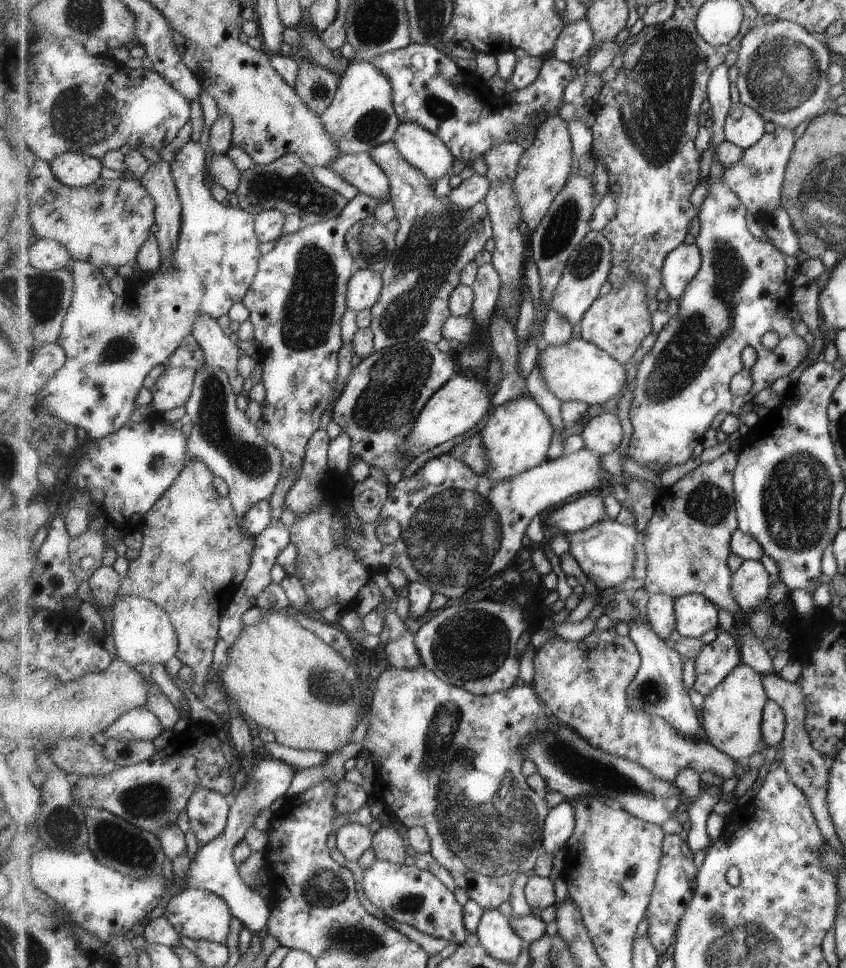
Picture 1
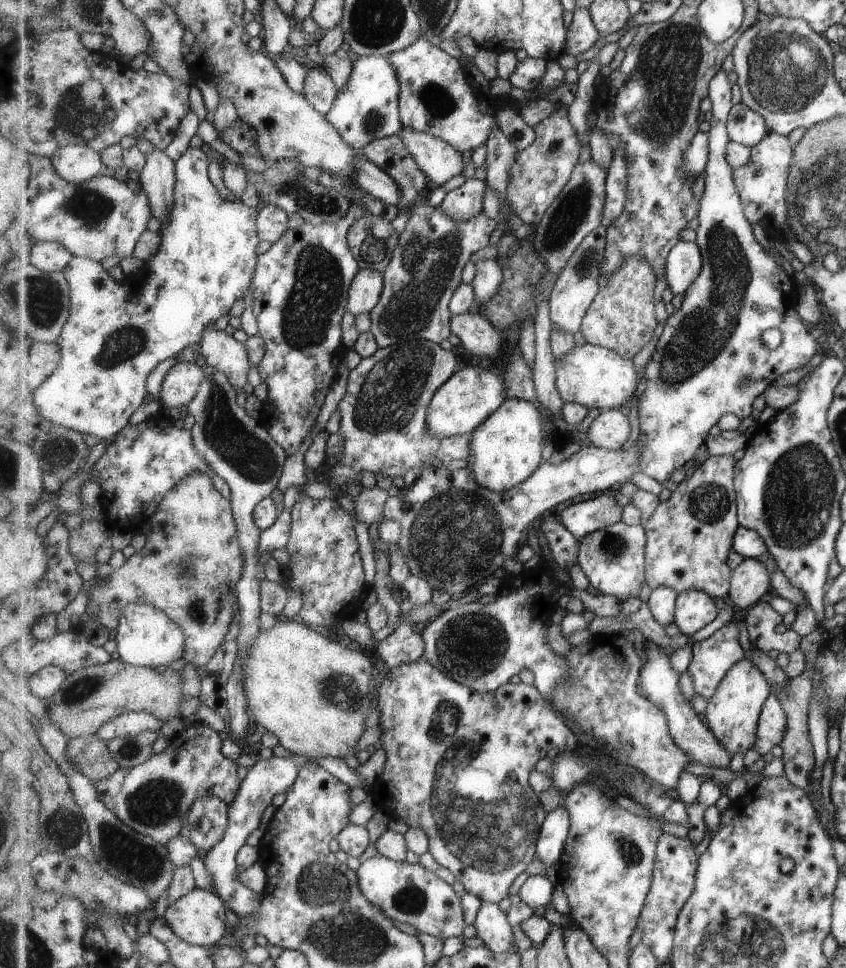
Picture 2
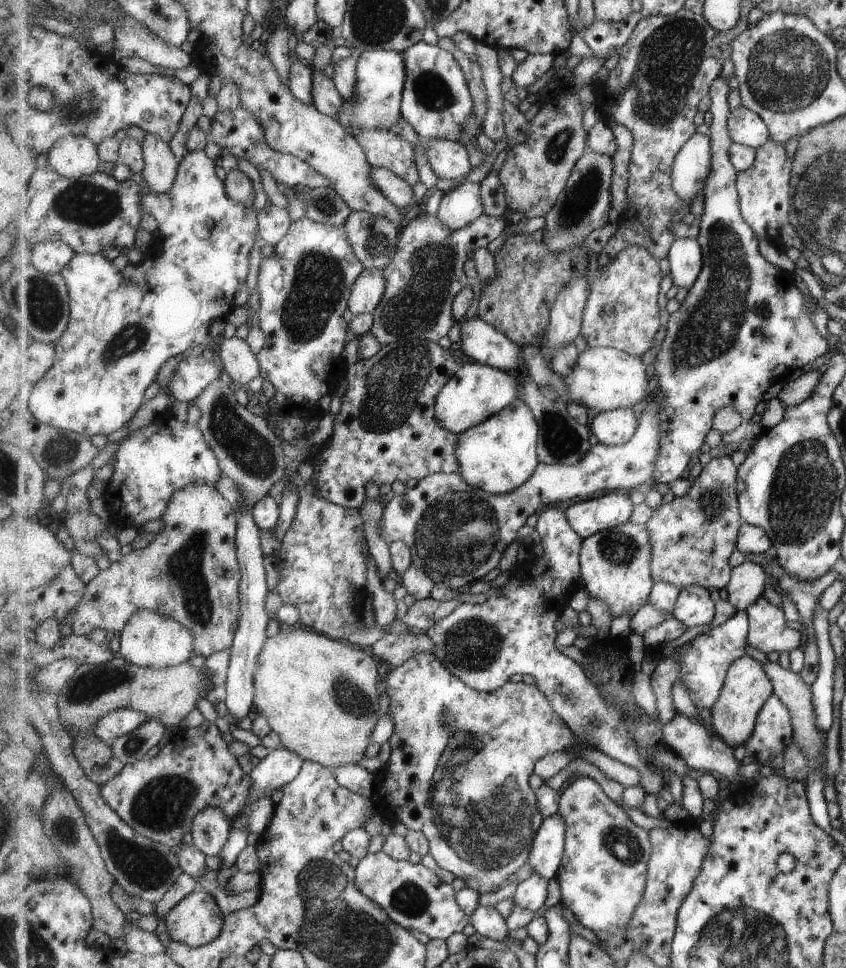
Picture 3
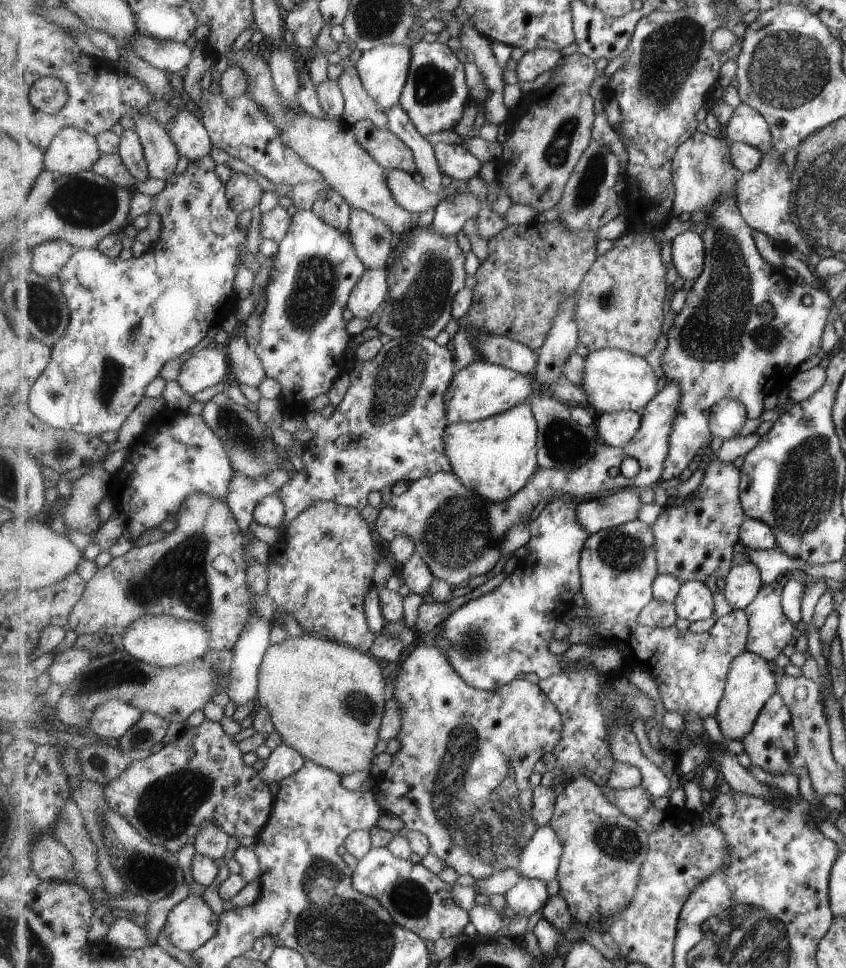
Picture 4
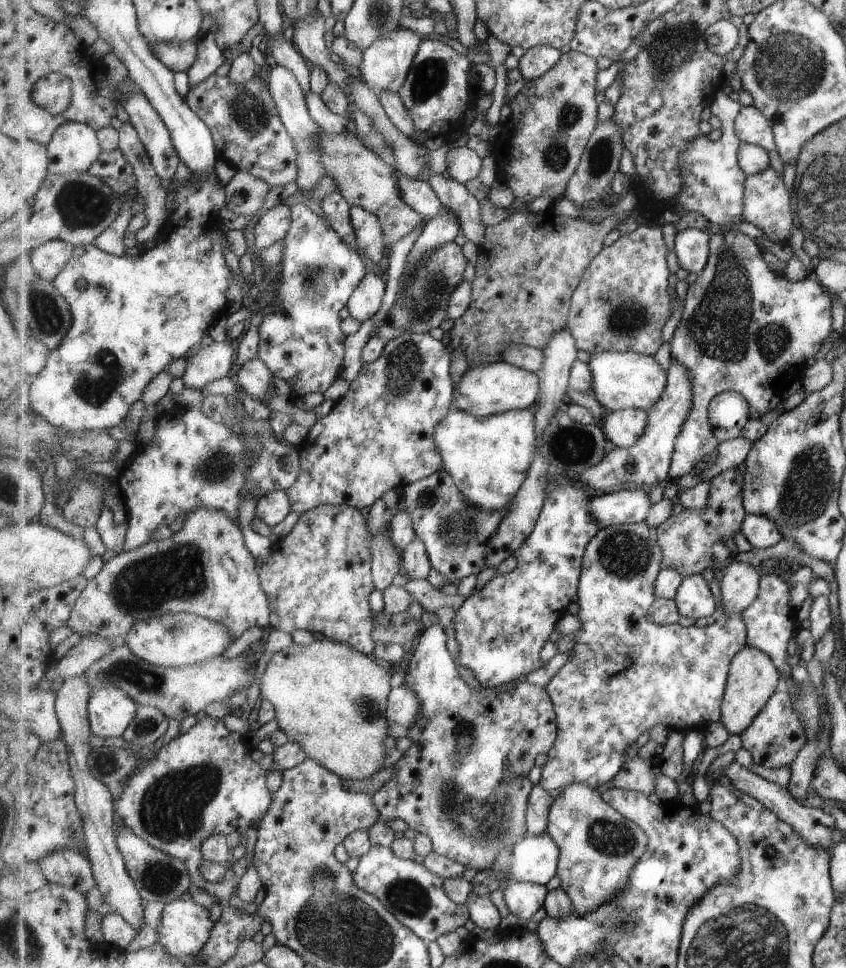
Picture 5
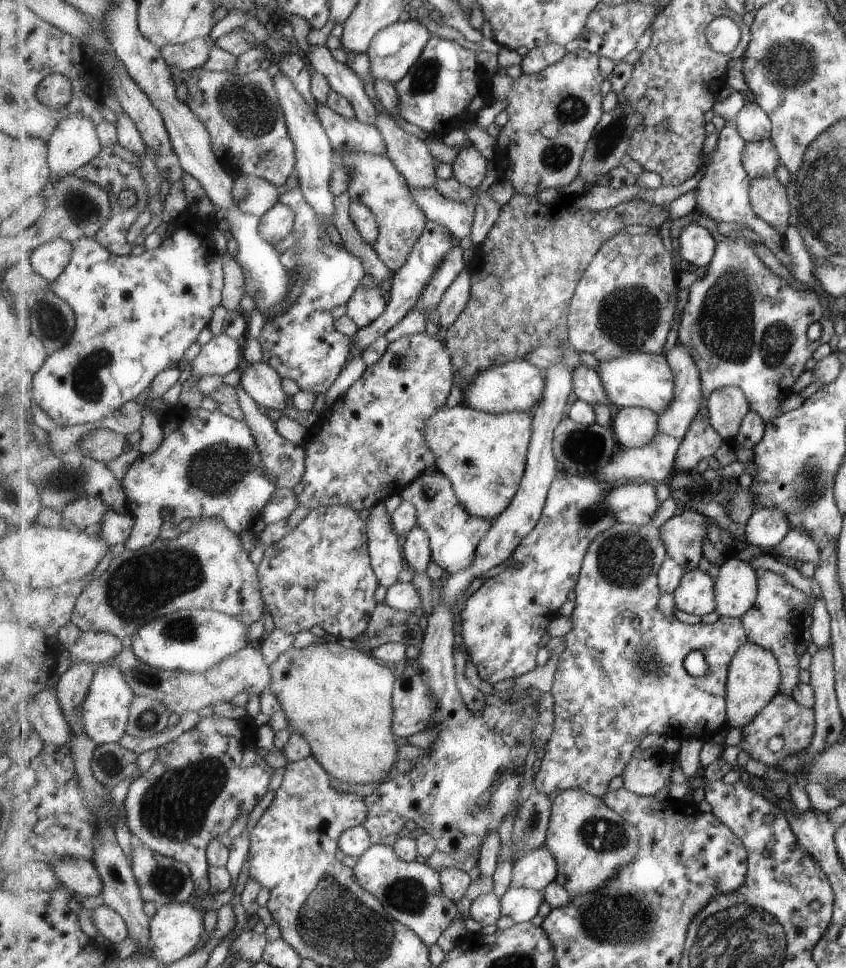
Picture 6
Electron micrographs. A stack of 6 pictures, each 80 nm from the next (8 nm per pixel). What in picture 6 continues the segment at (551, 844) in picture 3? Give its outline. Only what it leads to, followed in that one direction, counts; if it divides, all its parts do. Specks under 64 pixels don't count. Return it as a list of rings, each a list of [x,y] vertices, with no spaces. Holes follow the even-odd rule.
[[[545,842],[538,847],[519,853],[519,856],[513,862],[509,886],[515,888],[526,886],[527,888],[544,891],[557,878],[557,874],[559,874],[559,871],[556,856]]]

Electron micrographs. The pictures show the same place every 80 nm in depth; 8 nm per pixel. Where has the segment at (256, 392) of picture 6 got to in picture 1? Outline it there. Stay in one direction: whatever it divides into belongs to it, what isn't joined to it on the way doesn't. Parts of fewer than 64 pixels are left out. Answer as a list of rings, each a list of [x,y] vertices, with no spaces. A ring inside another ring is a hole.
[[[207,314],[199,316],[193,324],[193,335],[204,352],[205,364],[211,368],[225,370],[237,395],[244,394],[243,380],[245,378],[237,370],[240,348],[225,334],[217,318]]]

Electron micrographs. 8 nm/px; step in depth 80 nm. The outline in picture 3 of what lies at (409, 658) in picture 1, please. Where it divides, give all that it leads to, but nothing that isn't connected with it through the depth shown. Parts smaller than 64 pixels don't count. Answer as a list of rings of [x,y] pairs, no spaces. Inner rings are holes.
[[[388,634],[370,649],[378,660],[399,667],[420,652],[432,652],[434,643],[426,634]]]

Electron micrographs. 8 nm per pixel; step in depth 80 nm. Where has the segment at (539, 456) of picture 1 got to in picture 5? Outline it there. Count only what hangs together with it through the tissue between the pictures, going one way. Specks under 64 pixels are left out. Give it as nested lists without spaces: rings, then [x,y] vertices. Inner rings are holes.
[[[534,408],[511,409],[479,418],[451,410],[436,428],[436,443],[444,456],[444,470],[456,480],[470,503],[485,511],[504,509],[524,486],[538,451],[538,428]]]

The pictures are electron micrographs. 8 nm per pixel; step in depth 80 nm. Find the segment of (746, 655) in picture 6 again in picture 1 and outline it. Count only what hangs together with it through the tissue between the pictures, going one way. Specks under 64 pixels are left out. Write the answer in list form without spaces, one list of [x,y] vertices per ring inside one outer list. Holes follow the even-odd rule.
[[[739,664],[712,693],[706,697],[703,708],[703,727],[708,741],[720,752],[735,761],[746,761],[755,752],[764,753],[767,744],[763,740],[762,723],[769,696],[764,686],[764,676],[747,664]]]

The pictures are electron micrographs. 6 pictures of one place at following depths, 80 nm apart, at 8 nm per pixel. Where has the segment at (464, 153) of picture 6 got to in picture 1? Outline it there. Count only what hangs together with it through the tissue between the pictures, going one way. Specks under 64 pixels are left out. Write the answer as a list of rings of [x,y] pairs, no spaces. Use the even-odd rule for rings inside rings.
[[[401,122],[394,140],[397,142],[399,152],[409,160],[409,163],[419,168],[433,182],[444,175],[450,176],[453,174],[453,162],[457,158],[453,156],[449,146],[431,130],[419,126],[417,122]]]

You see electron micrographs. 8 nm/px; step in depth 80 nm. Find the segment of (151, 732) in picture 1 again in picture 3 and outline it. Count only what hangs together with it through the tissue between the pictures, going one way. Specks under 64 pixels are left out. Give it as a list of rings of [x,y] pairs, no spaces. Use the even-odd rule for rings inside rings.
[[[119,708],[107,712],[103,716],[93,731],[93,734],[103,741],[111,742],[121,738],[125,734],[133,732],[135,728],[140,728],[149,717],[143,712],[132,710],[131,708]]]

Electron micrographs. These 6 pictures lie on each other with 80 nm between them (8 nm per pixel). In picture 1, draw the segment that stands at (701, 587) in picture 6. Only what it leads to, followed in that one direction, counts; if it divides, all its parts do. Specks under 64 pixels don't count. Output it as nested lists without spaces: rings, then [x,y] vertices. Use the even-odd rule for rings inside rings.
[[[685,594],[676,599],[676,631],[680,636],[701,639],[713,628],[719,628],[719,610],[703,594]]]

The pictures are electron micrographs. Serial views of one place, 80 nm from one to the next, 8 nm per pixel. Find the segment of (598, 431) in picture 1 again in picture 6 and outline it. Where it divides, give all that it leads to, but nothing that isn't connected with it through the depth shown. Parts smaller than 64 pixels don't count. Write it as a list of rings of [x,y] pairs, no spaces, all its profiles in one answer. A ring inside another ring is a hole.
[[[625,407],[615,411],[612,429],[617,440],[627,449],[648,445],[658,434],[660,414],[641,407]]]

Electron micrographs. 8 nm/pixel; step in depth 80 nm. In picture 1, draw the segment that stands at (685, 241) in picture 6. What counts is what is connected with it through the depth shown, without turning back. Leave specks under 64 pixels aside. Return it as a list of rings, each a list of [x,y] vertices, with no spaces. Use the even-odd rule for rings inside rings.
[[[696,243],[681,244],[667,256],[663,285],[669,298],[680,300],[684,296],[688,285],[698,276],[702,262],[702,253]]]

